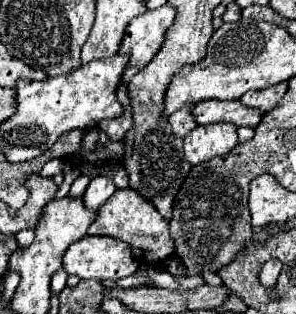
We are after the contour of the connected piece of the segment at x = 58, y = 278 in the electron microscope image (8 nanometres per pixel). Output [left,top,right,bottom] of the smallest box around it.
[50,268,68,294]

